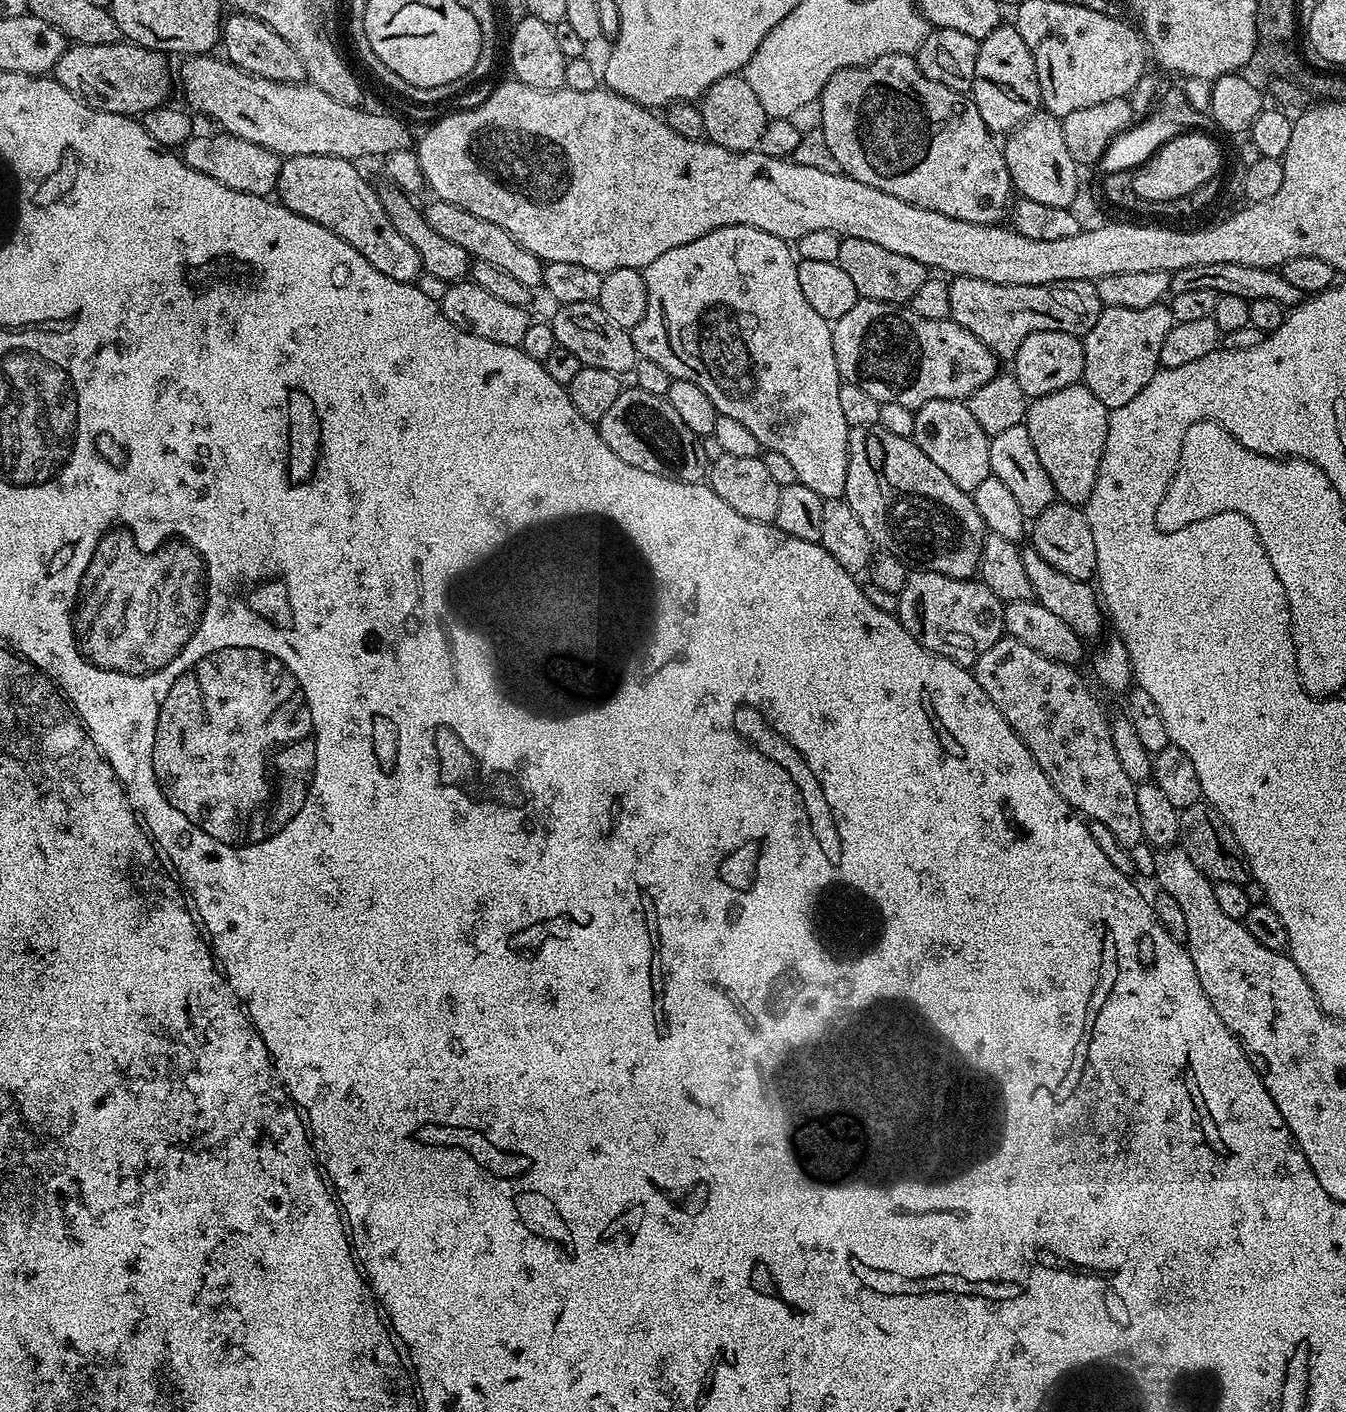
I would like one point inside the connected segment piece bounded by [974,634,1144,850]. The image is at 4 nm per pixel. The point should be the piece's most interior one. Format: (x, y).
(1049, 706)

